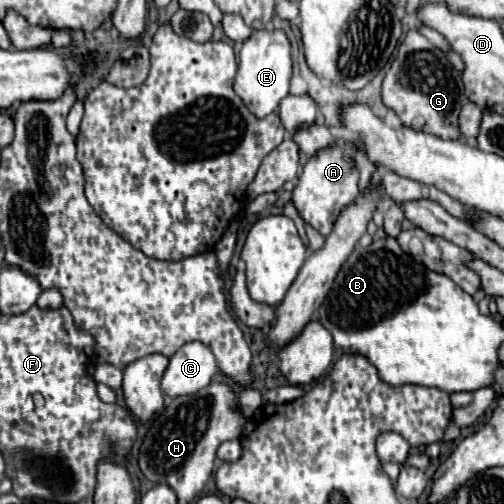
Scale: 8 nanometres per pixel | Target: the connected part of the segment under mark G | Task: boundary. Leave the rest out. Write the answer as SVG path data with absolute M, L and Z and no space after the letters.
M408 31L406 39L398 47L398 55L382 83L382 101L386 107L396 111L406 127L420 129L442 139L462 139L458 129L458 113L466 97L460 73L450 65L444 53L418 31Z

